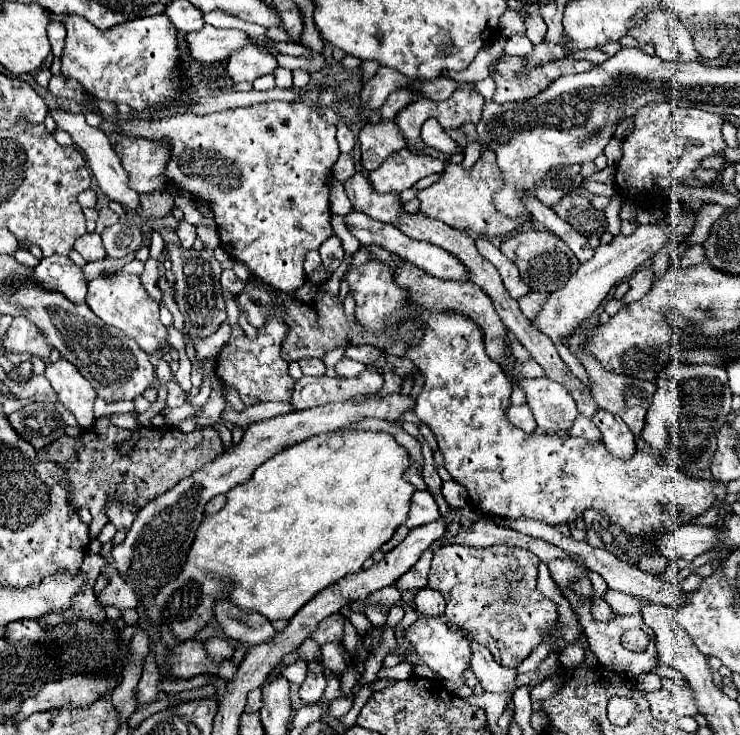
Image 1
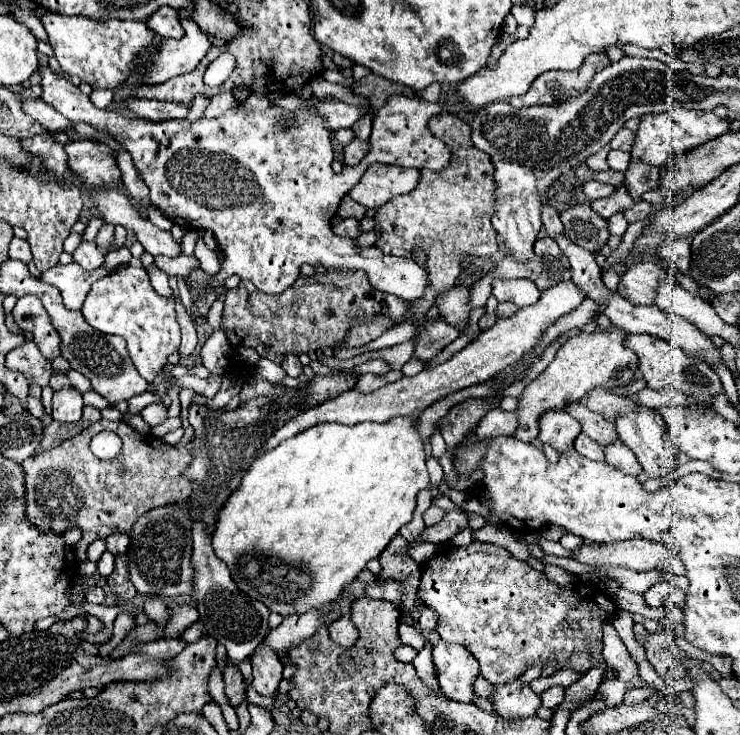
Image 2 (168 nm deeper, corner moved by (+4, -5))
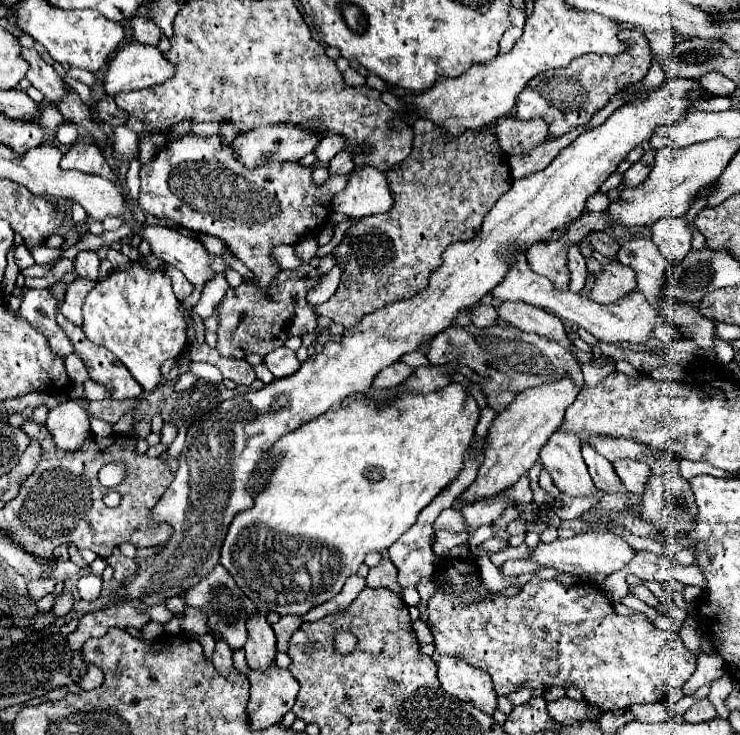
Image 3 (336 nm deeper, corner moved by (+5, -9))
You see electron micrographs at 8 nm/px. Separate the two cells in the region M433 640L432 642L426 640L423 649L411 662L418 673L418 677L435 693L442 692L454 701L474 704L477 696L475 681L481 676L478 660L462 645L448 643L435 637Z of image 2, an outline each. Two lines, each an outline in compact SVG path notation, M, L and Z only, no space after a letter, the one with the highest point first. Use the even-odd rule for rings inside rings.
M433 640L431 653L441 692L454 701L474 704L475 681L481 676L478 660L462 645Z
M426 640L425 646L413 659L411 663L414 665L418 673L418 677L424 681L424 683L430 687L435 693L441 692L439 688L440 683L435 673L435 666L433 664L434 659L432 656L432 646L429 640Z

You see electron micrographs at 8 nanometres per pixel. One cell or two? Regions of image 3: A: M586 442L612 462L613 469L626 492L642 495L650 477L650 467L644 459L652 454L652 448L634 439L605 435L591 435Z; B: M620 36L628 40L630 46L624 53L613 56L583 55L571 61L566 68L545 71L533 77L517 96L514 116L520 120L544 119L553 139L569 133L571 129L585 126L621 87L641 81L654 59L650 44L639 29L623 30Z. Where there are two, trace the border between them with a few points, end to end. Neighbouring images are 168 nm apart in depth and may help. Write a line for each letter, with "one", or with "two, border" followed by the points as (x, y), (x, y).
A: two, border (611, 461), (618, 458), (637, 458), (643, 461)
B: one

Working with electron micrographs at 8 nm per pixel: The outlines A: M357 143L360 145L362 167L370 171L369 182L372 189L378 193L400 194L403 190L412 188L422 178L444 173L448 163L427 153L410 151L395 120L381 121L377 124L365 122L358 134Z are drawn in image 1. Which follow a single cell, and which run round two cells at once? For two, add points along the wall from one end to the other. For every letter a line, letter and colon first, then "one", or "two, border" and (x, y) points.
A: two, border (406, 148), (402, 147), (394, 151), (375, 169), (370, 171)

